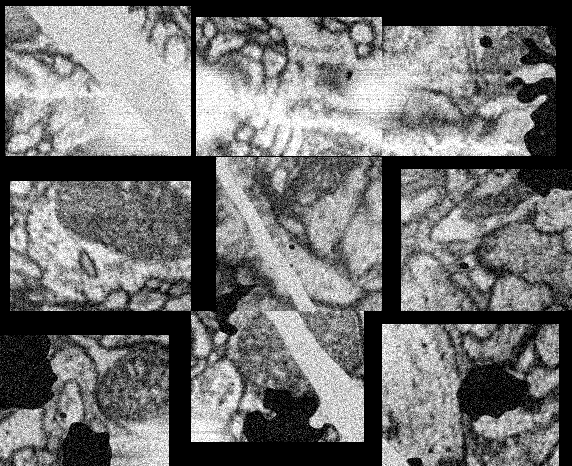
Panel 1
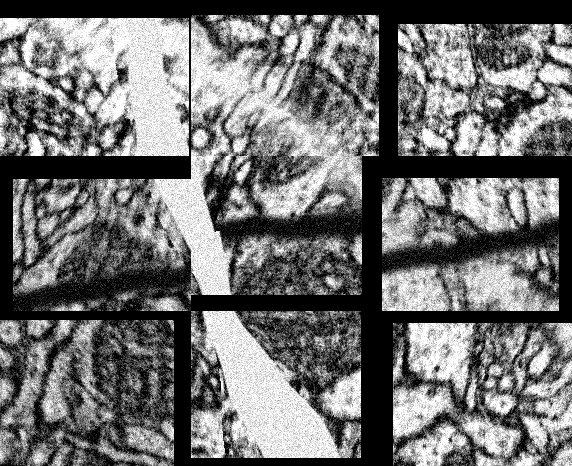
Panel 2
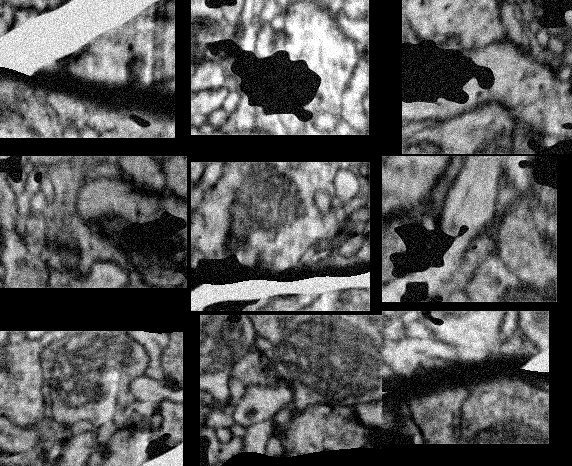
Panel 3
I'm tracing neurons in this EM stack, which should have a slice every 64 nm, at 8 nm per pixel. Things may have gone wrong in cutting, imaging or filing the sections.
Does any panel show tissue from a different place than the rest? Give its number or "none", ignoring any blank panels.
none

